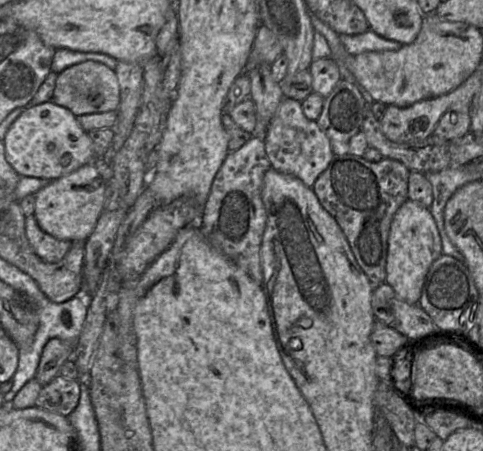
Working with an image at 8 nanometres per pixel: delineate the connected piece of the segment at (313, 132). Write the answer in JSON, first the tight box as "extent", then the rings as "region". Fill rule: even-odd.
{"extent":[264,97,334,188],"region":[[[284,97],[264,136],[265,150],[271,167],[283,174],[299,178],[312,188],[334,158],[330,140],[316,121],[308,119],[298,100]]]}

